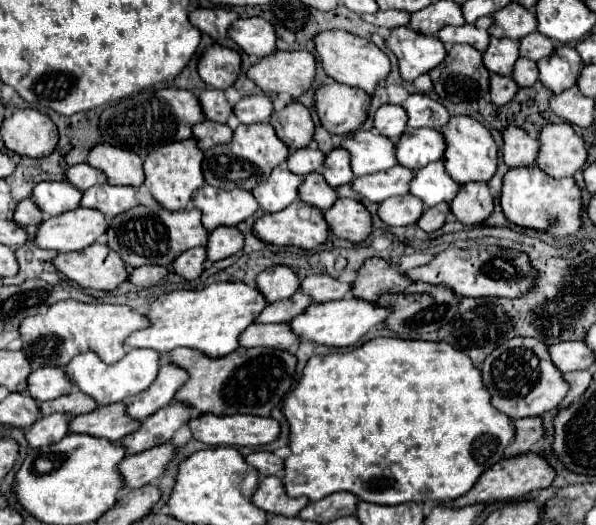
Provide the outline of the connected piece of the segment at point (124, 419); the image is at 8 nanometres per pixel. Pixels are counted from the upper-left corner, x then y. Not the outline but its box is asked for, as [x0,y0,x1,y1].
[69,402,141,442]

